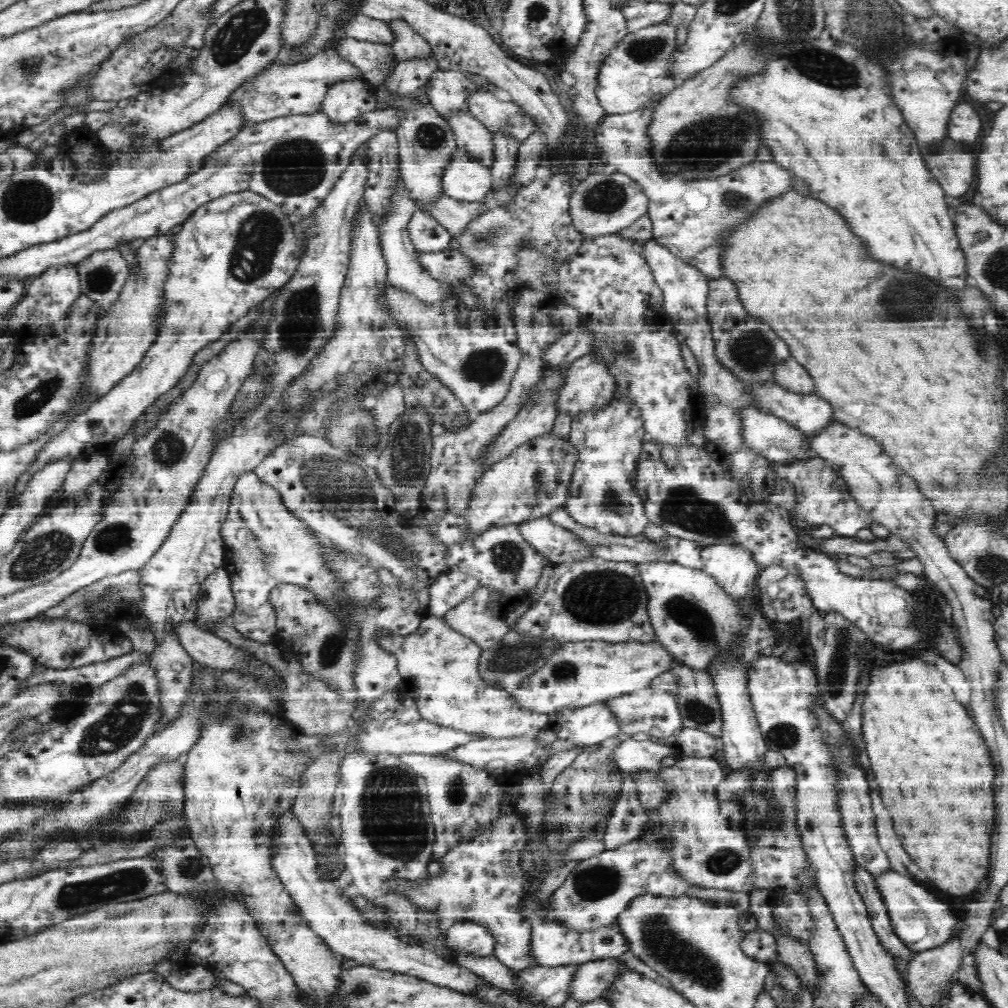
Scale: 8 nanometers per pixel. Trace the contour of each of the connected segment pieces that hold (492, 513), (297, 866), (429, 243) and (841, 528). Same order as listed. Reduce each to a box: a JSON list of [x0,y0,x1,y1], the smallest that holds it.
[[468,432,579,535],[271,810,494,993],[408,210,452,253],[777,457,873,538]]

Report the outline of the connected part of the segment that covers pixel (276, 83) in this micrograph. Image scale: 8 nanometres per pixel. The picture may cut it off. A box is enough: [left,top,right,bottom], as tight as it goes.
[231,46,366,124]

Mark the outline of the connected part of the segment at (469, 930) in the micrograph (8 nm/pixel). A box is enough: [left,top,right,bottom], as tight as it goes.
[447,920,496,954]

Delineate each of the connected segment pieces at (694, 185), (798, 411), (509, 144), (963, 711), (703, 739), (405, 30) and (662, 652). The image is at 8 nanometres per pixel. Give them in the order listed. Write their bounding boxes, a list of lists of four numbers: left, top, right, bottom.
[[594,105,796,280],[753,385,836,439],[488,135,525,209],[863,659,998,898],[674,727,723,757],[391,20,435,62],[513,641,678,712]]

